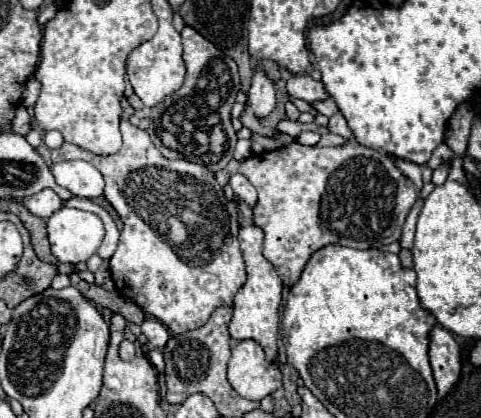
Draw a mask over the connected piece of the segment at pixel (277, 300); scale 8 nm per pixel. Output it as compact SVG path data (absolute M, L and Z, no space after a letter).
M247 225L239 229L239 243L243 259L247 265L247 283L237 291L233 305L233 319L229 323L229 333L233 339L253 339L257 341L267 361L277 359L277 333L279 333L279 307L281 307L281 279L277 277L273 265L263 257L263 231L257 225Z

